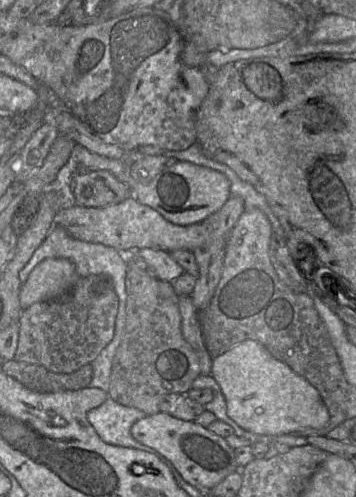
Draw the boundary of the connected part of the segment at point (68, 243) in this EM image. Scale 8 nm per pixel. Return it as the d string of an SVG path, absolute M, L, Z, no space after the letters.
M55 225L43 243L33 253L28 263L19 272L19 280L22 284L24 284L32 270L42 261L48 258L69 259L74 263L76 271L80 277L96 274L105 274L110 276L113 280L115 291L119 297L119 309L115 323L115 334L113 337L113 339L117 339L116 345L119 347L126 322L126 274L128 268L128 258L125 254L127 253L122 253L113 247L109 247L100 243L91 243L75 239L70 236L63 227Z

